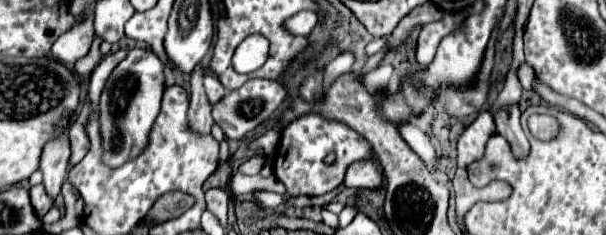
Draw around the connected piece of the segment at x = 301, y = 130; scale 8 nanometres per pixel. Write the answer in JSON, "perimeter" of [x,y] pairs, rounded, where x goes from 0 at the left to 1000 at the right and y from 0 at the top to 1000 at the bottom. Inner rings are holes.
{"perimeter":[[[510,477],[487,502],[487,519],[480,519],[467,553],[460,647],[454,672],[454,749],[470,783],[477,826],[533,834],[563,791],[573,706],[596,672],[612,672],[612,621],[606,613],[606,596],[599,596],[599,579],[592,579],[592,562],[579,553],[566,519],[543,511],[526,477]],[[543,647],[556,647],[556,689],[550,706],[540,706],[533,689]]]}

